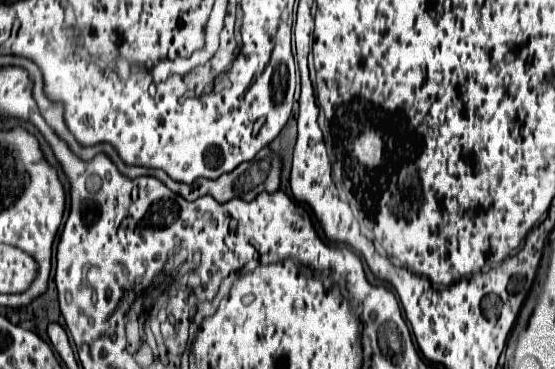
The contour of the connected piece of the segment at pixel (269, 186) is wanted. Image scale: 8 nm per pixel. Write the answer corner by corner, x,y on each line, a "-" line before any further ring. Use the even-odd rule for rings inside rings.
268,147
262,149
252,161
238,165
232,173
226,173
226,175
222,175
222,177
218,177
218,179
196,179
192,185
174,183
164,171
154,171
154,169
146,169
146,167
144,167
144,169
142,169
142,167
126,167
122,161
118,161
118,163
114,163
114,165
116,165
118,171
122,171
122,175
126,175
128,179
136,179
136,177
144,177
144,175
156,177
156,179
160,179
170,191
182,195
186,201
194,201
194,199
198,199
198,197
202,197
202,195
210,195
210,197
214,197
218,203
226,203
226,201
230,201
230,199
234,199
234,197
244,199
244,201
252,201
260,191
274,193
274,191
278,189
278,185
280,185
280,159
278,159
278,155
274,155

